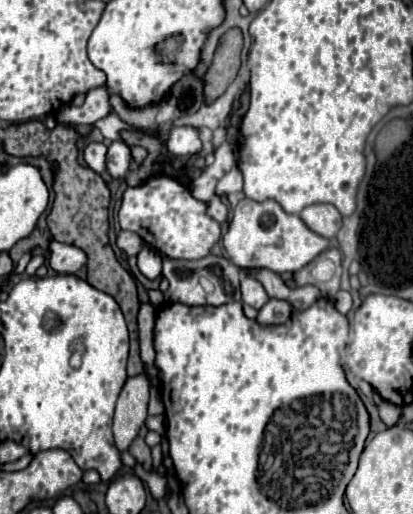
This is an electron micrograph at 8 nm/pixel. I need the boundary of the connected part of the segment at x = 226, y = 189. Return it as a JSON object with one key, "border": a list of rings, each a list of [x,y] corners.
{"border":[[[232,167],[216,185],[214,193],[218,197],[224,197],[224,195],[230,195],[234,191],[242,191],[242,173],[238,167]]]}

